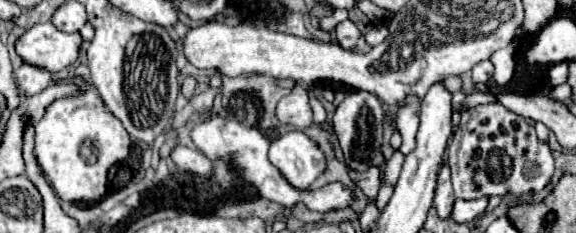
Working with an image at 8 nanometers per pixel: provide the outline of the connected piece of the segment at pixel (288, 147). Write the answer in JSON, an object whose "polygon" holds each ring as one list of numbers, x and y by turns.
{"polygon":[[295,129,271,143,271,163,299,189,307,189,327,169,327,159,317,141]]}

